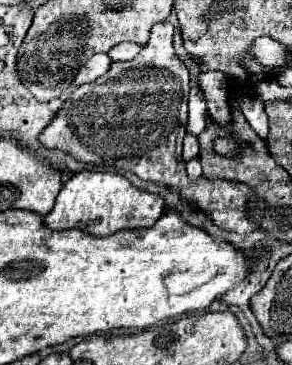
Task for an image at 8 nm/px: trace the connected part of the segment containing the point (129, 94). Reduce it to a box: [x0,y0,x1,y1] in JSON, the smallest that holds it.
[40,22,254,236]

